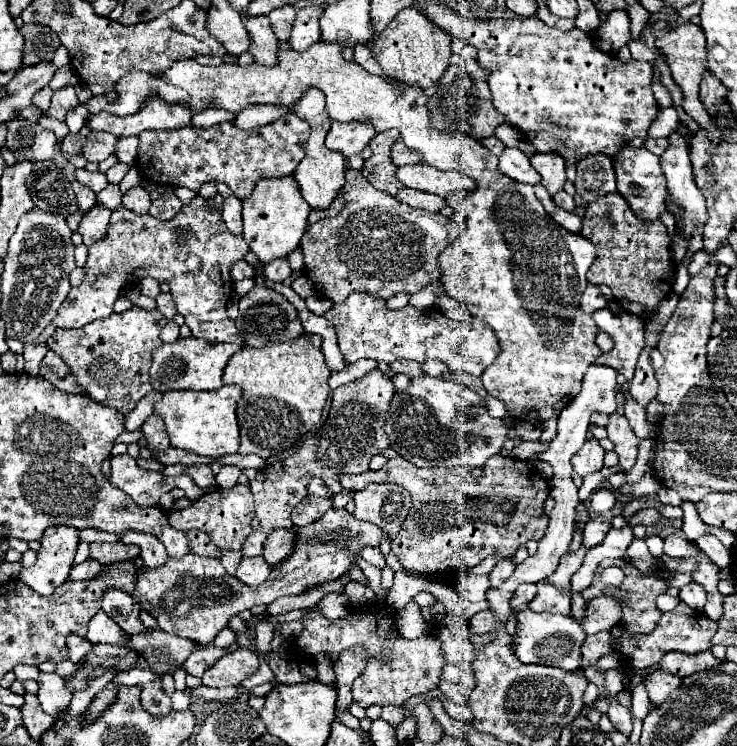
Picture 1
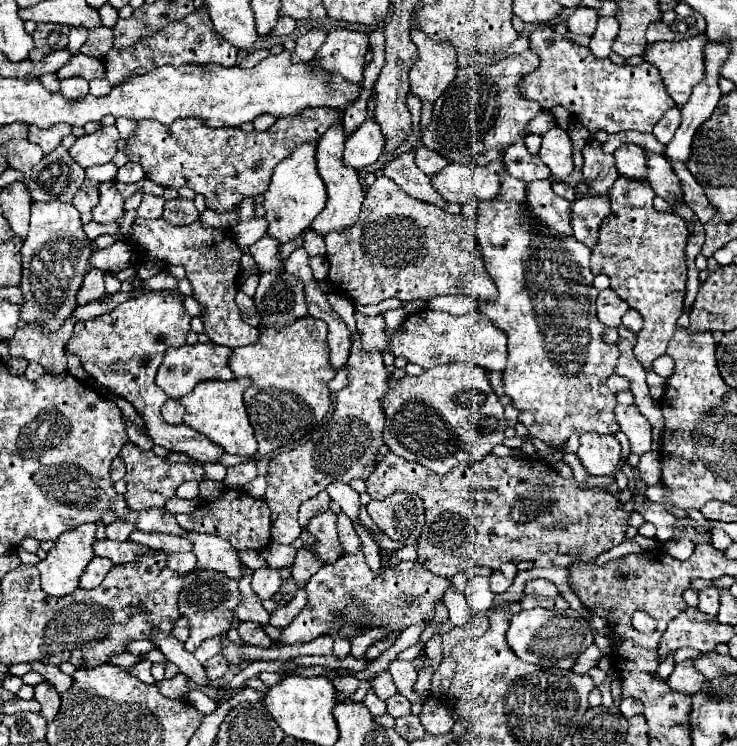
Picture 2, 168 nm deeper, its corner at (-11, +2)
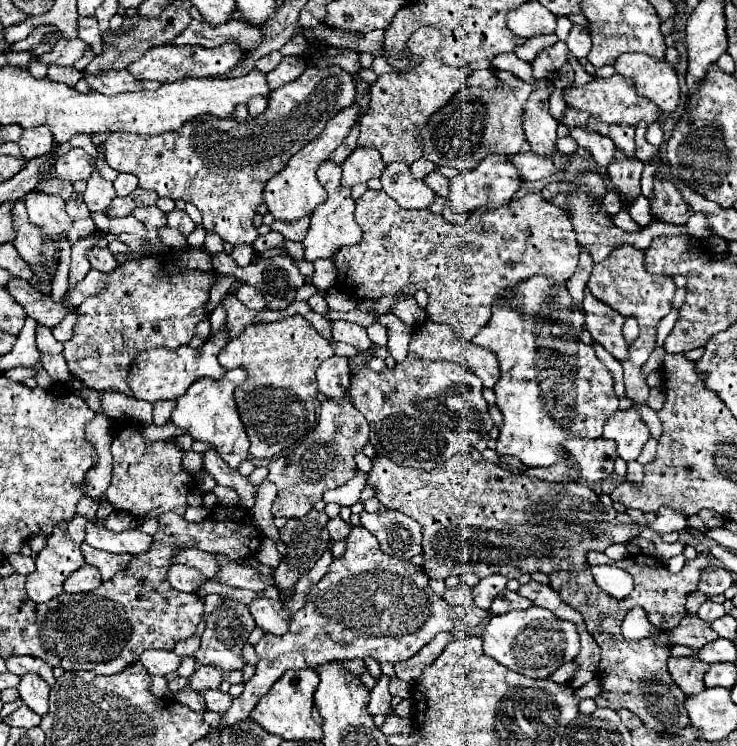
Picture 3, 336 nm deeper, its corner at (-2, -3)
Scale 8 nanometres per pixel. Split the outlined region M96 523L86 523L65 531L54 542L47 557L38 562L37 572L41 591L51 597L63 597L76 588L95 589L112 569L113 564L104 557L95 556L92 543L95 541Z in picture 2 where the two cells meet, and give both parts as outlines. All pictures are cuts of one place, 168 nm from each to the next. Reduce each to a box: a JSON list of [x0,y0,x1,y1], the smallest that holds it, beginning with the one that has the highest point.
[[37,523,96,597],[79,556,113,589]]

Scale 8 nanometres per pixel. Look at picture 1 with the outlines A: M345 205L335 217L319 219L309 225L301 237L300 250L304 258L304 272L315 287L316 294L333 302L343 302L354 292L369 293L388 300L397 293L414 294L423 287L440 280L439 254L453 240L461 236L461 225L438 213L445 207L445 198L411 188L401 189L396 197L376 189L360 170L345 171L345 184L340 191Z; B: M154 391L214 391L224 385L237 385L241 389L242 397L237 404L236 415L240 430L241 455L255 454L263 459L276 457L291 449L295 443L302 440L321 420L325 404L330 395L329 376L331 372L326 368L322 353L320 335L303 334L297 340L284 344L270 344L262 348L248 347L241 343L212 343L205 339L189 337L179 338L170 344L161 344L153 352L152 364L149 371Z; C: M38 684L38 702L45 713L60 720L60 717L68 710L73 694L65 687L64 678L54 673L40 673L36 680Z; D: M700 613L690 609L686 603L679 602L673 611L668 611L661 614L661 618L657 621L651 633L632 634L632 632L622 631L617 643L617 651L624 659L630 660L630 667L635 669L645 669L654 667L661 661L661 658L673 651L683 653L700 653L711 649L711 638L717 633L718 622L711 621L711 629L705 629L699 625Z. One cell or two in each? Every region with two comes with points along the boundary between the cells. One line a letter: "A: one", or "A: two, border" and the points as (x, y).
A: two, border (396, 197), (399, 201), (414, 208), (437, 213)
B: two, border (244, 346), (224, 366), (221, 375), (221, 380), (224, 384)
C: one
D: one

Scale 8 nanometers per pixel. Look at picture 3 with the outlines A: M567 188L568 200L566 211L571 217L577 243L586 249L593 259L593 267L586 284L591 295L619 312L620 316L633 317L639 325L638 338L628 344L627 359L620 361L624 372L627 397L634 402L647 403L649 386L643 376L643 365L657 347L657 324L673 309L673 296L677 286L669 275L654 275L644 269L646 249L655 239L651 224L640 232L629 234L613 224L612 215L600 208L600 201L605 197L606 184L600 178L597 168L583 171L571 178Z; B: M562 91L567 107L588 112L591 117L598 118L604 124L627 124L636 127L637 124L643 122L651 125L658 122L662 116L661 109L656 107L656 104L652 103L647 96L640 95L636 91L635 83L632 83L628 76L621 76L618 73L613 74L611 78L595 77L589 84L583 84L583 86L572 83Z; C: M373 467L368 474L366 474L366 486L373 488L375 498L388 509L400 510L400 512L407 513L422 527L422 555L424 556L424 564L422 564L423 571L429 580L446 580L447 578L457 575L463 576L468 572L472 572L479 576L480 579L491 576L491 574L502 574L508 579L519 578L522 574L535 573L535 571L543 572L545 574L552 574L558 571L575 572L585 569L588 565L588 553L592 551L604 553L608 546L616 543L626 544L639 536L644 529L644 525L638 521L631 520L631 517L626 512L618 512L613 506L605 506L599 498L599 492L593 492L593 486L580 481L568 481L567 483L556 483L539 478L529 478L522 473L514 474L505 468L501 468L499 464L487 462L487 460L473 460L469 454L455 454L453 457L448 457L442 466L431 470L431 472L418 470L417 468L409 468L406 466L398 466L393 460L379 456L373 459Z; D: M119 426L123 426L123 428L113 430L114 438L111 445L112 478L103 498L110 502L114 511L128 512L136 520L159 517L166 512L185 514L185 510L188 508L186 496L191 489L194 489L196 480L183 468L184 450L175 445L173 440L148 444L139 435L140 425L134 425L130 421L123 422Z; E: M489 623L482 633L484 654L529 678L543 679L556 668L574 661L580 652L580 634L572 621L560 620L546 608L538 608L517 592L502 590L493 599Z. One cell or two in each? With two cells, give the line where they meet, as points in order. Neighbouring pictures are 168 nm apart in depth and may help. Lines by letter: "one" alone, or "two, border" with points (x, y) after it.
A: two, border (645, 249), (630, 243), (624, 243), (616, 246), (600, 262), (594, 263)
B: one
C: one
D: one
E: two, border (534, 605), (523, 610), (512, 610), (492, 615)

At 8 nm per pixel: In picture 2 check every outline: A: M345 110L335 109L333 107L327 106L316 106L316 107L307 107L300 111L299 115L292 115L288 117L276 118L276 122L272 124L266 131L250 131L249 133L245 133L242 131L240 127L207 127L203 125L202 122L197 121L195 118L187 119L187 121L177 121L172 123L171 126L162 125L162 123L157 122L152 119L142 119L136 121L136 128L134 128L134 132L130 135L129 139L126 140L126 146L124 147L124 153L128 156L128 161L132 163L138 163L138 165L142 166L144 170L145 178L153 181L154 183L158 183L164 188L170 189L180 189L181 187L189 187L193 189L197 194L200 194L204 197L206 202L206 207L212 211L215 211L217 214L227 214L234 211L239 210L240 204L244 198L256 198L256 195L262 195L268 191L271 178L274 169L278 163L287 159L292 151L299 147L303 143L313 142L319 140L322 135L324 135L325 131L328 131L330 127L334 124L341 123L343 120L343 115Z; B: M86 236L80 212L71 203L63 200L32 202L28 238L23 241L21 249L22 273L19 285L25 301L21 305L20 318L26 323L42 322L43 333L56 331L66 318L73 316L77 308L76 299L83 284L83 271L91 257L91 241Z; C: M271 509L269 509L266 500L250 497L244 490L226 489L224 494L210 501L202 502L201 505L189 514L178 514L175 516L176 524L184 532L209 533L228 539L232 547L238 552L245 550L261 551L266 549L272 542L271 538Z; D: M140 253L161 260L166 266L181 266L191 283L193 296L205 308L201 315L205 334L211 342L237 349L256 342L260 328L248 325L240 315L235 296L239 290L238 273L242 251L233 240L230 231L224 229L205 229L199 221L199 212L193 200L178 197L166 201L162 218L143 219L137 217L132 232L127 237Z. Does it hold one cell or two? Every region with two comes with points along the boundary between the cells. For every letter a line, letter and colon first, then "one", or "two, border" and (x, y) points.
A: one
B: one
C: one
D: two, border (162, 218), (171, 224), (188, 224), (196, 219), (198, 220)

